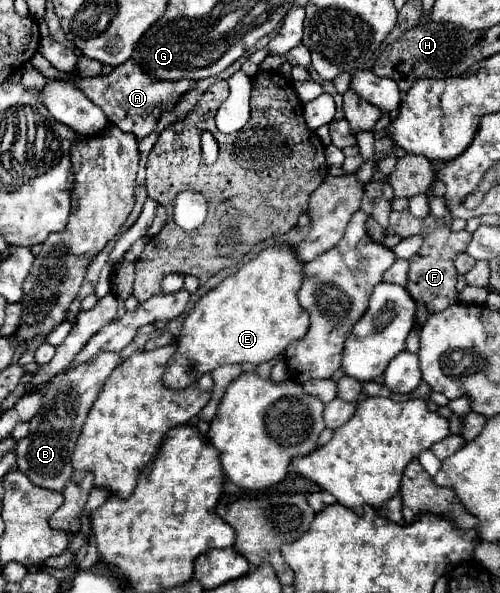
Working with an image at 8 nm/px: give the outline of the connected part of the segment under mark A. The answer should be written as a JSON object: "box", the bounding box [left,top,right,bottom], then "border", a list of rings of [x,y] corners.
{"box":[71,60,195,138],"border":[[[127,60],[125,64],[113,68],[113,72],[107,76],[83,78],[75,72],[71,76],[71,82],[93,104],[97,104],[115,126],[119,126],[123,132],[133,132],[137,138],[147,136],[155,128],[159,114],[165,108],[171,108],[179,100],[181,94],[185,94],[189,88],[195,86],[195,82],[191,82],[191,80],[163,82],[163,80],[153,80],[151,76],[143,76],[143,72],[133,64],[133,60]]]}

